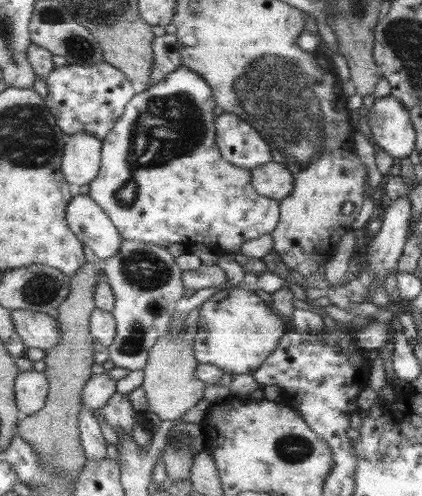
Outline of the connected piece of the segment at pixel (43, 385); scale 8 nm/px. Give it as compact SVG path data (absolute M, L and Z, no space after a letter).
M23 371L16 377L16 400L22 416L30 416L46 406L50 383L43 371Z

